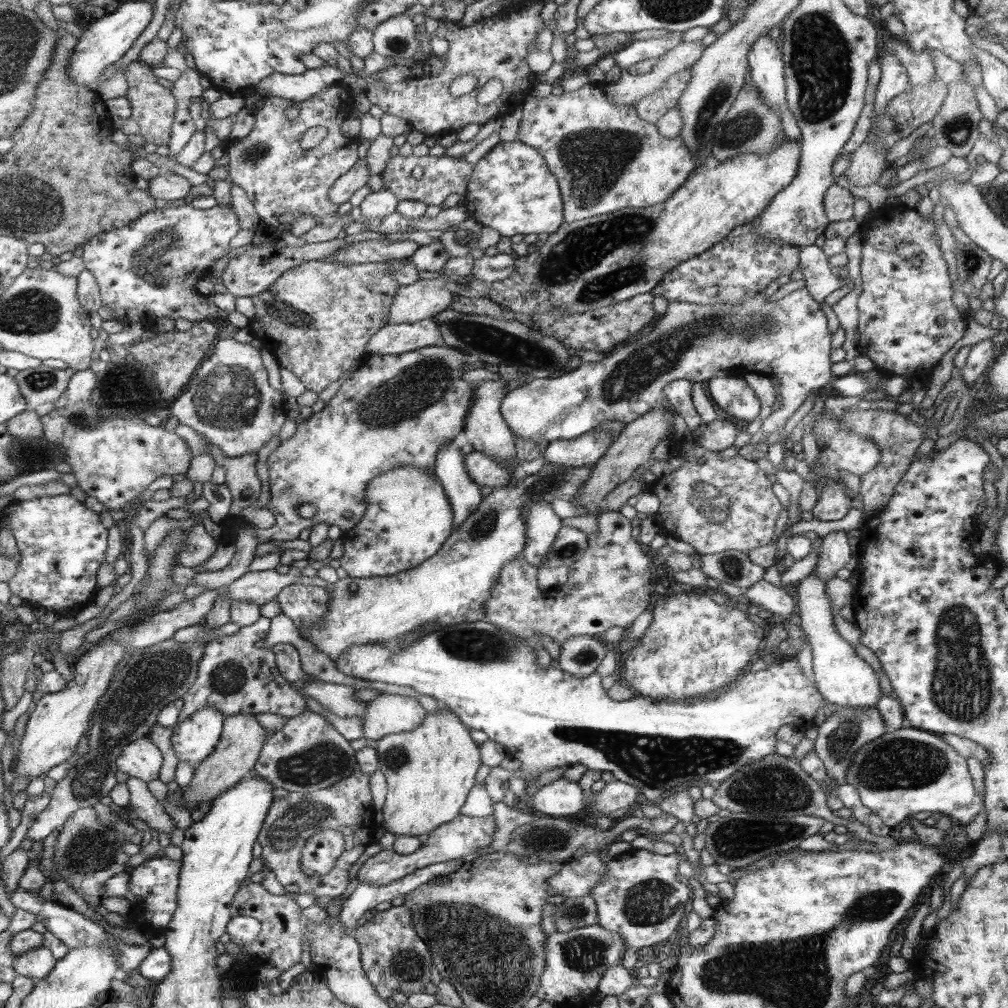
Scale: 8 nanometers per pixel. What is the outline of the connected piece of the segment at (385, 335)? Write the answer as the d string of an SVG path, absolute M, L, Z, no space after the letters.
M434 318L414 324L386 324L367 346L367 355L401 355L426 346L444 344L442 334Z

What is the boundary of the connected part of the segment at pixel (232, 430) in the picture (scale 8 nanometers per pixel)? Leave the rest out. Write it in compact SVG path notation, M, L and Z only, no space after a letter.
M232 337L214 342L208 358L194 371L183 393L172 401L170 410L180 424L208 437L226 456L236 458L242 454L258 452L274 435L280 434L287 418L284 402L280 391L270 387L268 383L268 373L262 365L260 350L250 343L238 342Z

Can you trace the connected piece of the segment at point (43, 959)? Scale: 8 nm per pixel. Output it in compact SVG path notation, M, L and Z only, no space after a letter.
M38 947L18 955L12 955L12 966L18 975L40 983L56 965L50 948Z

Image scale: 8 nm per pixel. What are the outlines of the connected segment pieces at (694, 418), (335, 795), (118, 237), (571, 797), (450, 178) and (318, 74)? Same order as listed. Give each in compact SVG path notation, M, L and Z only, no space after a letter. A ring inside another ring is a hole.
M682 378L682 380L672 380L663 388L663 396L668 398L674 411L682 416L691 431L703 423L693 405L692 383L691 380Z
M356 769L347 779L340 780L332 787L307 793L288 793L282 797L275 797L267 820L259 834L259 842L263 848L261 857L266 860L270 870L274 872L280 884L287 893L312 893L316 898L336 898L344 894L350 884L348 868L359 862L358 858L366 850L366 846L376 846L378 838L374 836L381 826L380 820L374 820L372 795L369 781L371 774L363 774ZM322 830L338 830L347 841L347 850L340 855L339 862L332 871L318 877L310 877L304 873L300 858L303 848L312 836Z
M160 203L157 208L136 218L128 226L103 232L84 243L81 257L84 259L85 268L92 272L98 283L104 308L110 308L114 315L112 320L119 321L124 327L132 322L142 323L154 332L155 324L161 318L183 318L191 323L214 321L217 318L218 308L207 296L198 296L196 280L202 276L206 277L210 266L224 254L234 257L252 248L252 244L232 248L231 240L240 230L239 218L230 207L218 205L208 210L200 210L188 203L180 206Z
M561 777L534 794L531 808L542 815L576 819L576 814L584 810L584 792L579 782Z
M391 156L385 170L381 173L383 188L394 192L399 200L415 200L423 202L427 206L442 206L444 200L450 194L467 194L467 184L470 182L470 175L474 171L472 164L469 164L461 157L452 158L442 156ZM414 168L422 168L422 176L414 178Z
M322 66L302 74L270 74L254 87L261 97L270 96L294 102L309 100L324 88L339 84L345 77L336 66Z

